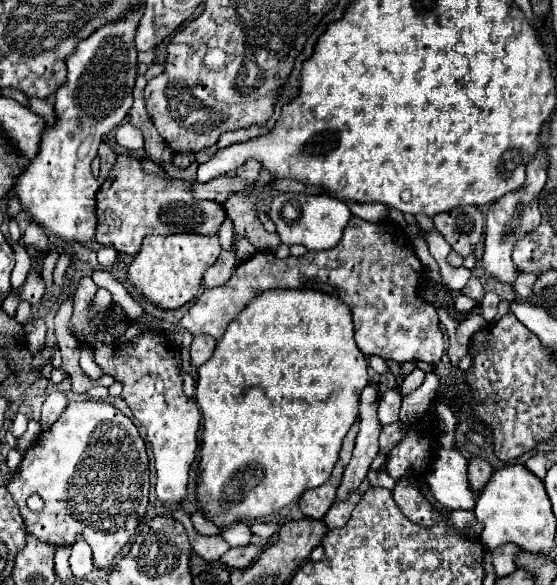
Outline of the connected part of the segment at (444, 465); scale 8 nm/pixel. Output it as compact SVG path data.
M440 448L430 464L428 472L428 490L436 502L440 502L446 510L472 510L474 494L468 488L468 460L456 448L444 450Z

